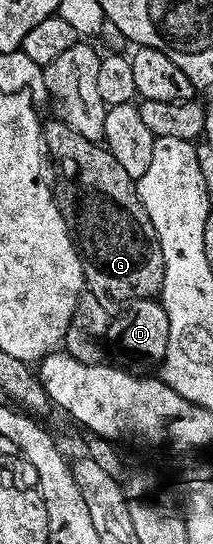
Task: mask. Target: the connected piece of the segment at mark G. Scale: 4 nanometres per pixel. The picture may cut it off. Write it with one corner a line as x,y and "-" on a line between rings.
57,118
47,119
42,126
42,137
46,143
49,159
58,163
58,180
56,176
56,199
62,211
64,222
70,228
79,253
82,257
82,273
86,276
85,287
89,295
104,306
111,314
117,313
120,306
133,304
136,300
149,300
157,297
164,286
164,254
160,250
160,238
156,226
148,218
148,210
138,197
138,186
135,180
124,171
124,166
116,162
110,149
99,141
83,138
76,134

